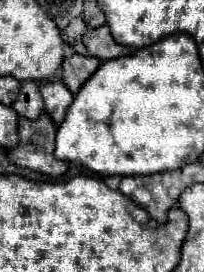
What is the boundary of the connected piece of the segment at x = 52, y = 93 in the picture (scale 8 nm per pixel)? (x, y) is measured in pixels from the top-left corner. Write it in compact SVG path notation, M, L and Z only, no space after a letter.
M54 79L42 87L42 97L44 97L44 111L54 119L56 125L60 125L64 121L68 107L72 105L74 95L68 91L68 87L64 87L62 81Z

